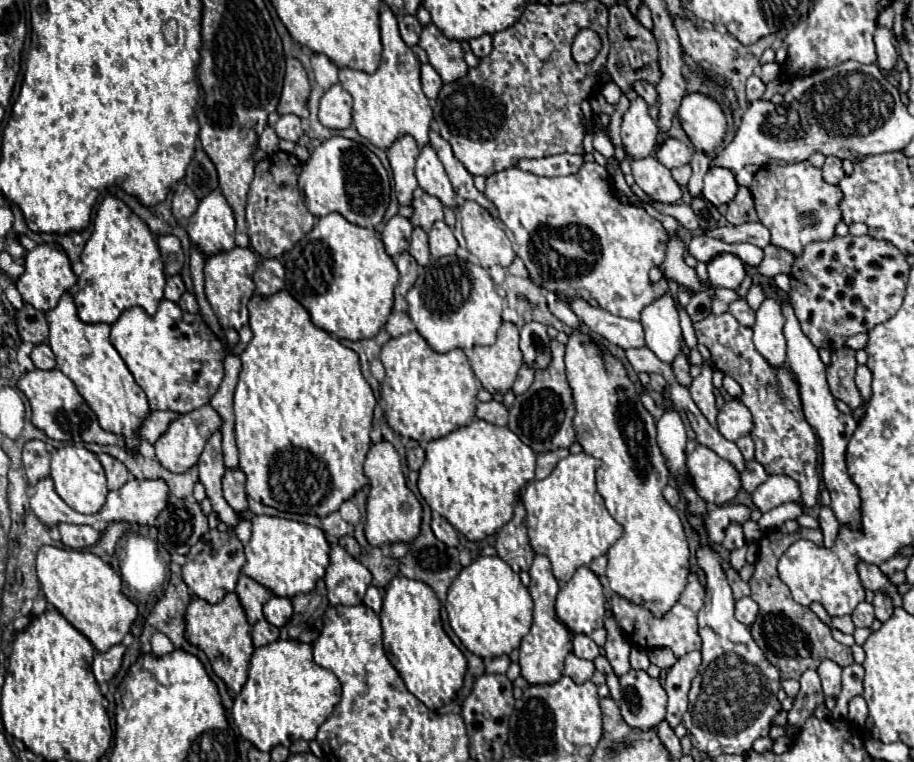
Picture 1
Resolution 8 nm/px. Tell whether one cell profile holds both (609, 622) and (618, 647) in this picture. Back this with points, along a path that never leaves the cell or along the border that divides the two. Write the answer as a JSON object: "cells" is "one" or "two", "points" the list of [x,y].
{"cells":"one","points":[[616,635]]}

